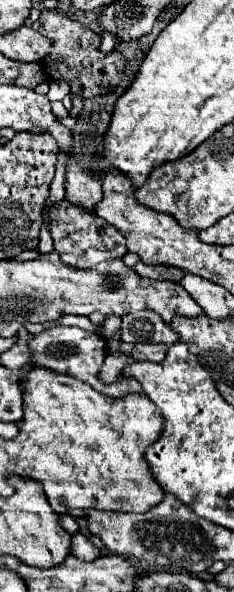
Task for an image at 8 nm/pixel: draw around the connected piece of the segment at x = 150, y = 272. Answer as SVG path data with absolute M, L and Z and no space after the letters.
M139 262L133 268L141 278L149 278L149 280L171 280L171 282L179 282L183 278L183 272L177 268L165 268L165 266L147 266L143 262Z

